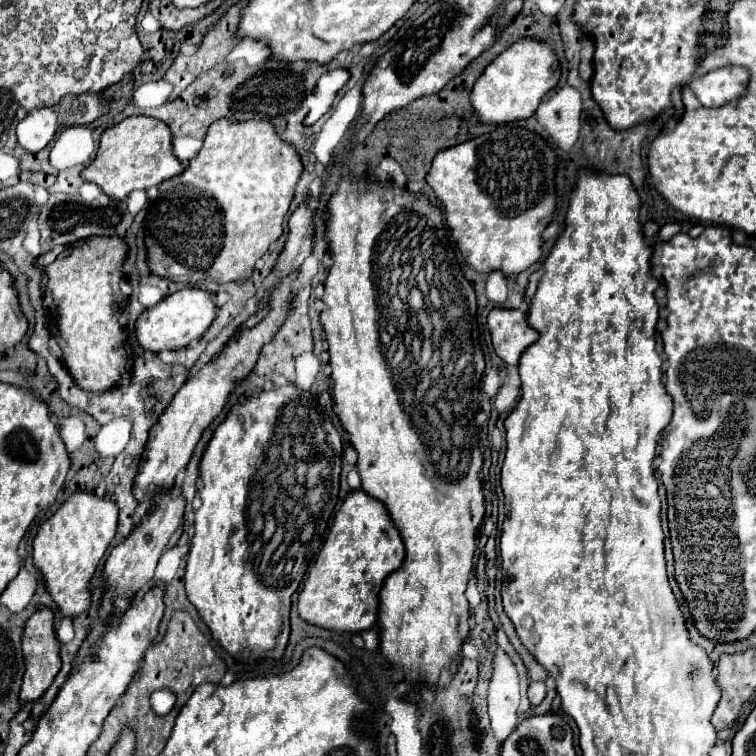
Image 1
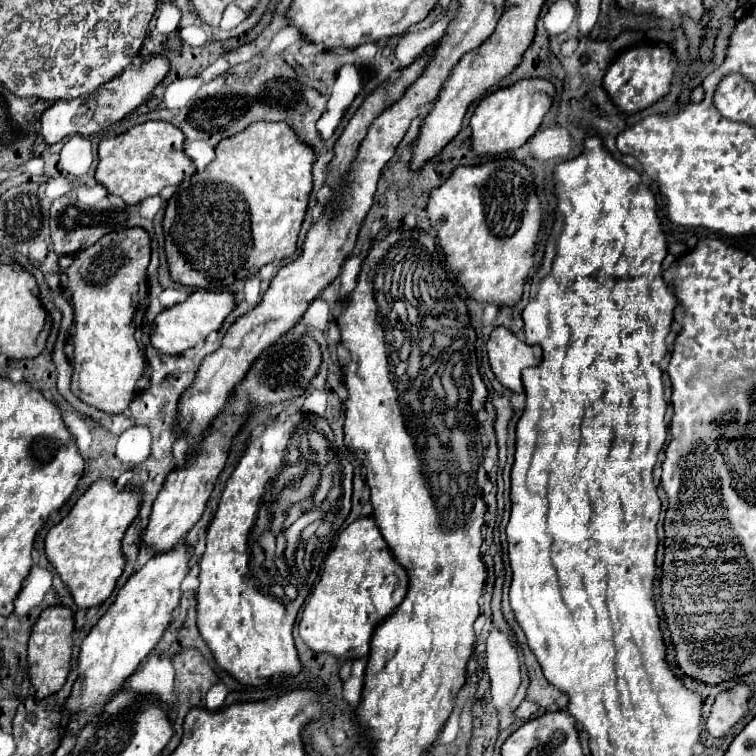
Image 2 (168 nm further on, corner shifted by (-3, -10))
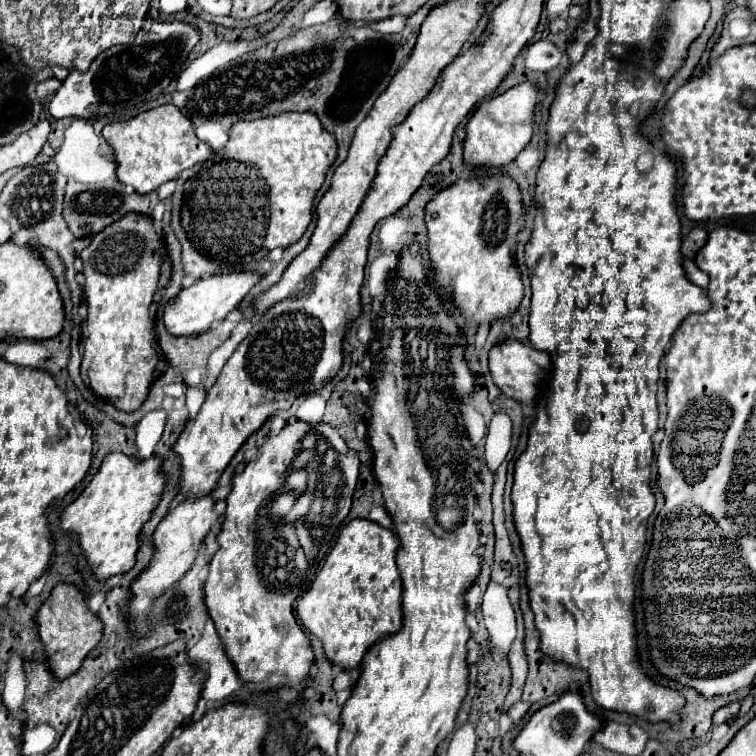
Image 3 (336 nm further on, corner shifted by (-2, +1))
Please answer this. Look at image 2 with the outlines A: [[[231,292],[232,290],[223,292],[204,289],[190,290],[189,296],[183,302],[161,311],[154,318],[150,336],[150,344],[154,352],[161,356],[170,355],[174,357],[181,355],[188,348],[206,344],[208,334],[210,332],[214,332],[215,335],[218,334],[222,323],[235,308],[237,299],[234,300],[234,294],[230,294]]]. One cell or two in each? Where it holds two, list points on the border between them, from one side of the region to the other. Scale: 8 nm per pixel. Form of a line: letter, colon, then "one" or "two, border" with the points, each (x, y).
A: one

